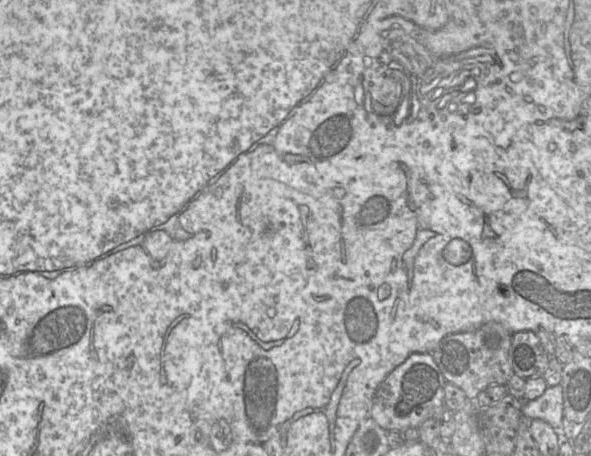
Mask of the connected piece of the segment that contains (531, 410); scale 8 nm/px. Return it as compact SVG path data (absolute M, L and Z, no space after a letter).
M561 384L548 386L545 392L535 400L523 401L523 417L533 420L541 419L554 429L563 425L564 399Z

